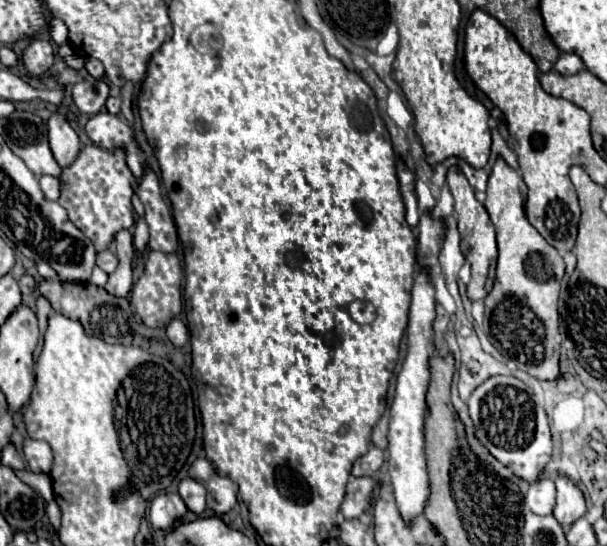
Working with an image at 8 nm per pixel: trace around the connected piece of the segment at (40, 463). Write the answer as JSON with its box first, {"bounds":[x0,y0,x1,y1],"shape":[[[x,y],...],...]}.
{"bounds":[24,439,54,475],"shape":[[[28,439],[24,443],[24,457],[26,457],[26,461],[34,473],[46,473],[48,475],[52,471],[54,457],[52,457],[52,449],[46,441]]]}

